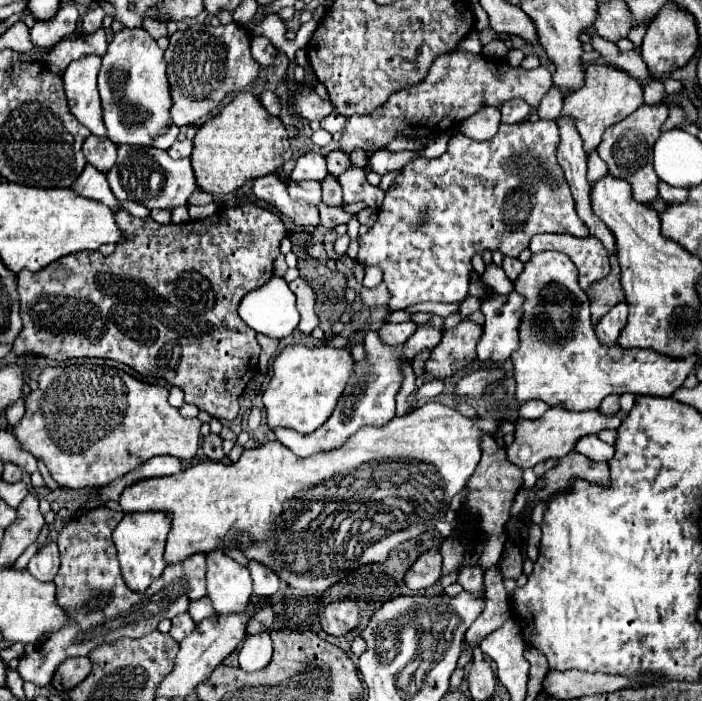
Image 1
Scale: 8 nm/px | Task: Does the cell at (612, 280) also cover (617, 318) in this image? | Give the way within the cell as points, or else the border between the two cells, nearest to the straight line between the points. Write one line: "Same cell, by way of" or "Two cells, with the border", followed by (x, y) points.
Two cells, with the border (595, 325), (609, 313), (611, 308), (614, 308), (622, 301), (626, 301)

